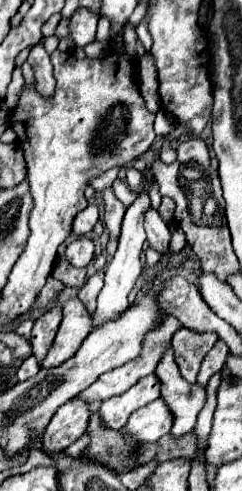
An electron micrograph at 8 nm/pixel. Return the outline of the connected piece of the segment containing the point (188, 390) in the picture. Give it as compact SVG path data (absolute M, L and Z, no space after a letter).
M172 348L162 356L156 368L156 376L162 382L162 398L174 414L174 426L170 434L176 438L188 434L190 430L194 430L196 416L206 402L206 388L190 384L180 376Z

